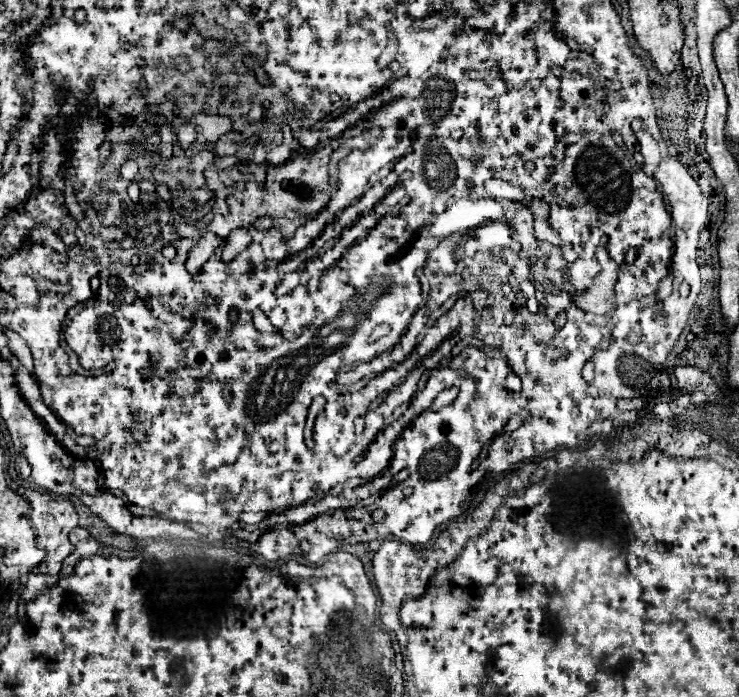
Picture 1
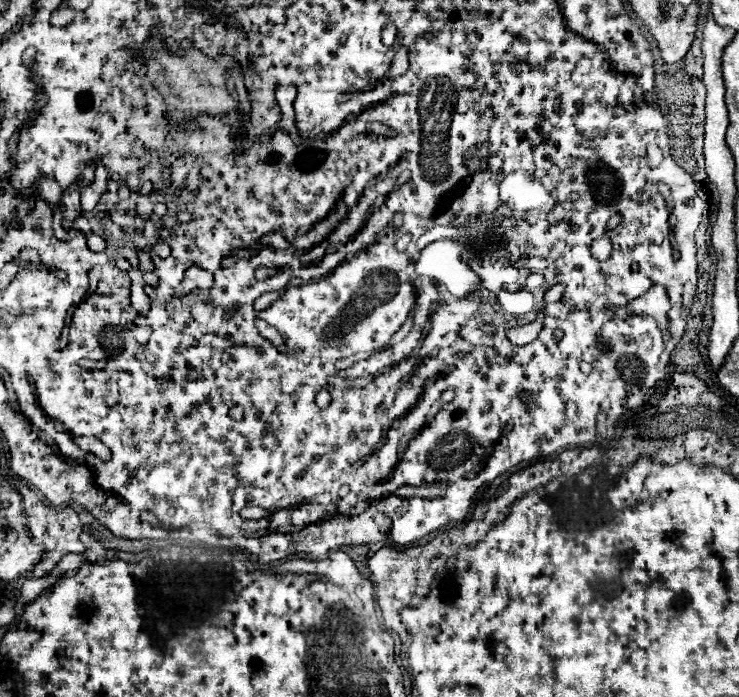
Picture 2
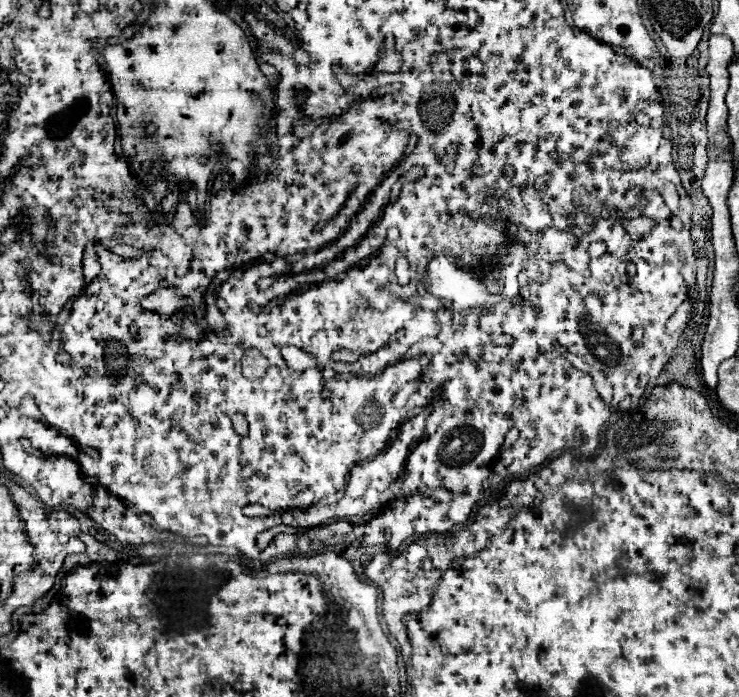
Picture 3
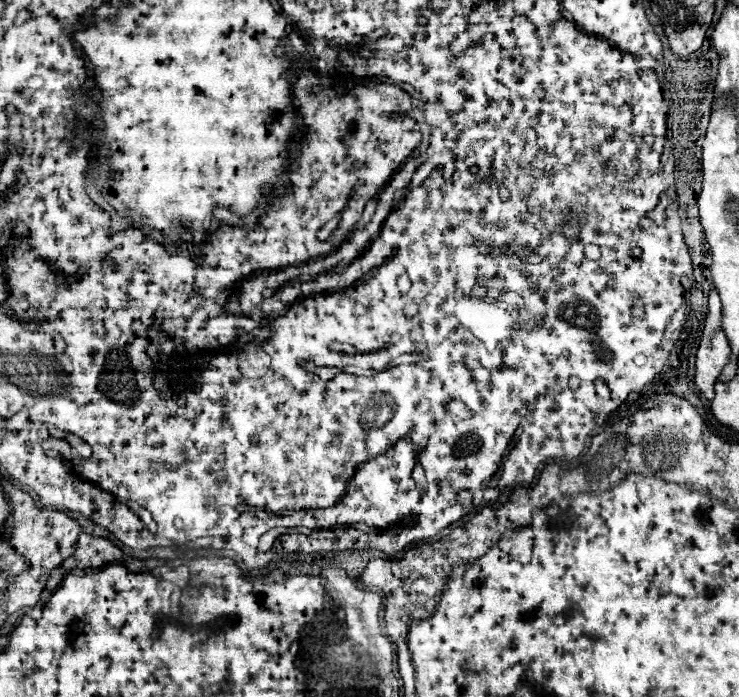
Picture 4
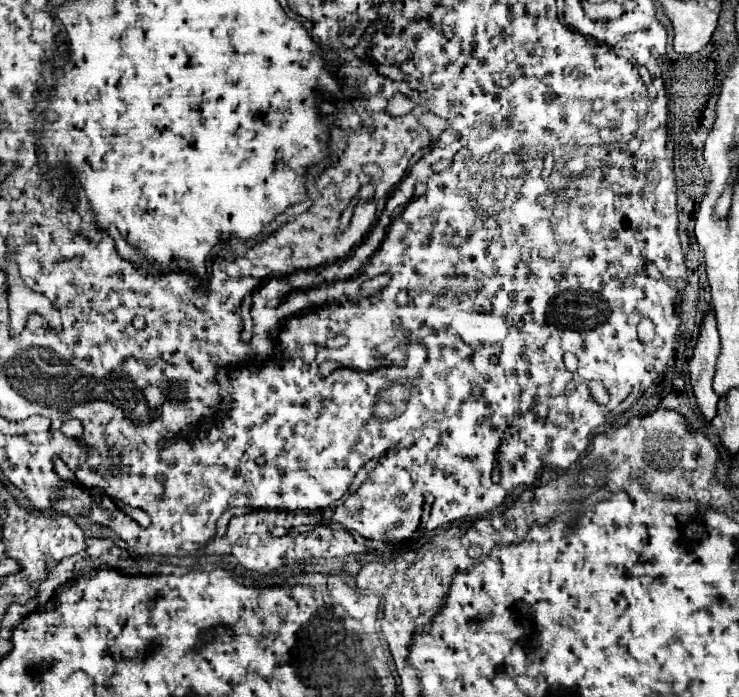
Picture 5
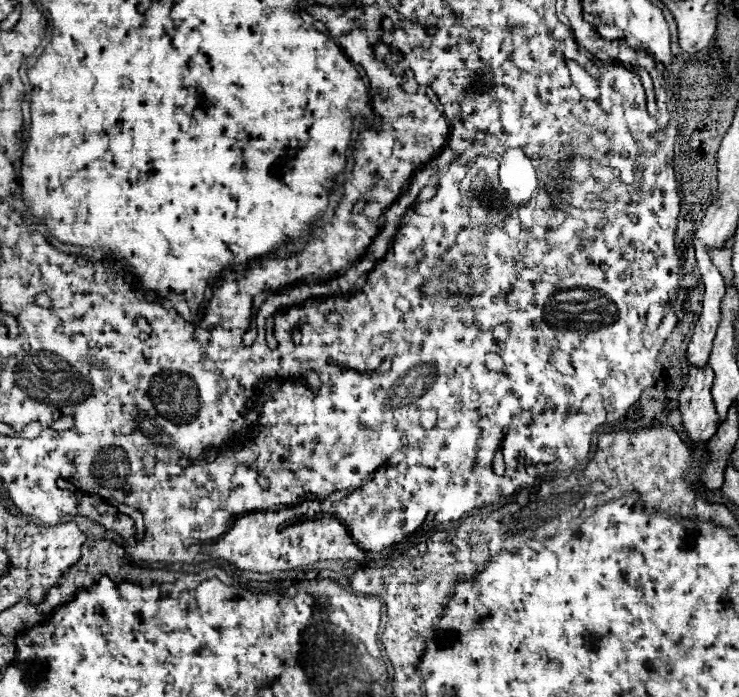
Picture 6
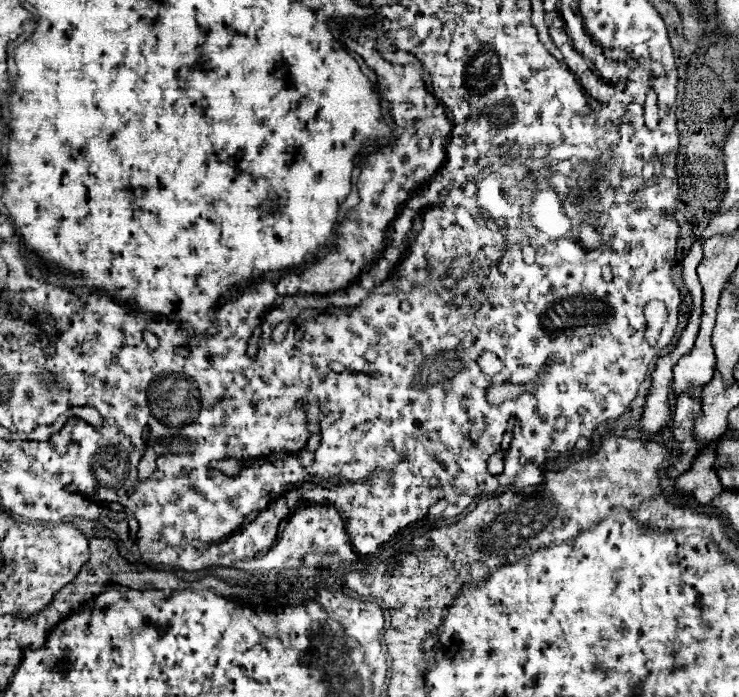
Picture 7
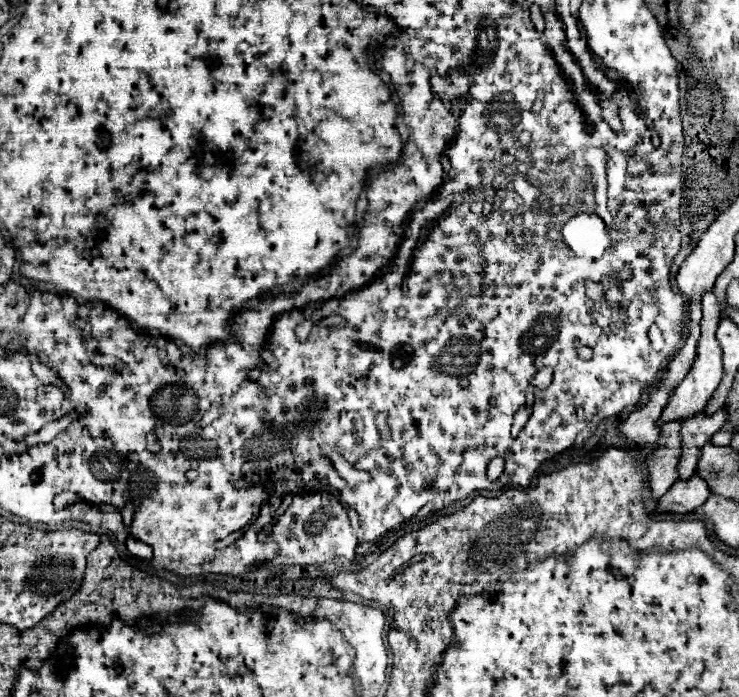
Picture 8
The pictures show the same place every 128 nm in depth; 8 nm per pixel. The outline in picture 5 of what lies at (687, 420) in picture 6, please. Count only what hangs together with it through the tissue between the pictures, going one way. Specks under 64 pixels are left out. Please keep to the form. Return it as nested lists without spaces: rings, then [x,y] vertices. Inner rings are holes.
[[[708,316],[704,318],[702,332],[694,348],[694,356],[690,360],[690,382],[694,388],[700,414],[706,422],[710,422],[716,416],[716,406],[720,400],[712,390],[712,378],[714,378],[718,352],[720,352],[720,338],[716,330],[716,320],[714,316]]]

